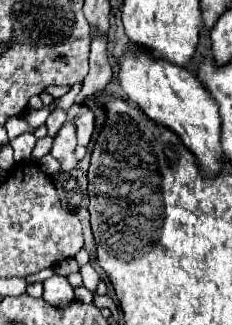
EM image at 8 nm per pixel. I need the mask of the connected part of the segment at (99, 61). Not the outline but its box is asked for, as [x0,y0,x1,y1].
[76,37,112,105]

